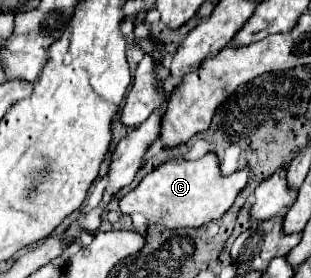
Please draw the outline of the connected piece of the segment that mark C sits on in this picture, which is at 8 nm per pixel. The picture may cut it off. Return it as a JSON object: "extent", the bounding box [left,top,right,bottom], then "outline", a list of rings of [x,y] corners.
{"extent":[120,153,250,229],"outline":[[[208,153],[198,161],[170,161],[148,173],[140,185],[120,199],[120,211],[142,213],[148,221],[160,223],[168,229],[180,227],[202,227],[218,217],[222,217],[234,203],[236,195],[246,187],[250,171],[242,169],[230,177],[220,175],[220,165],[216,155]]]}

